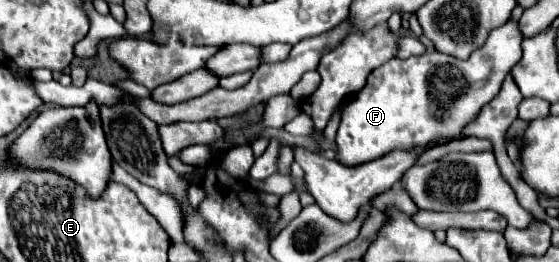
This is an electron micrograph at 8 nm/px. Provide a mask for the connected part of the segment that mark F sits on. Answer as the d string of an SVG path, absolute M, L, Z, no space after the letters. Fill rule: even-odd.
M508 20L490 32L486 44L474 50L468 60L458 60L440 52L426 52L422 56L412 56L408 60L388 60L384 66L372 70L366 86L356 94L354 100L344 104L342 122L336 134L338 160L346 166L364 164L376 160L396 148L408 150L418 144L428 144L440 136L456 136L460 130L476 118L484 104L488 104L500 90L506 74L522 56L522 40L518 20ZM452 64L466 78L468 88L448 104L438 106L436 98L430 94L430 78L436 68Z

